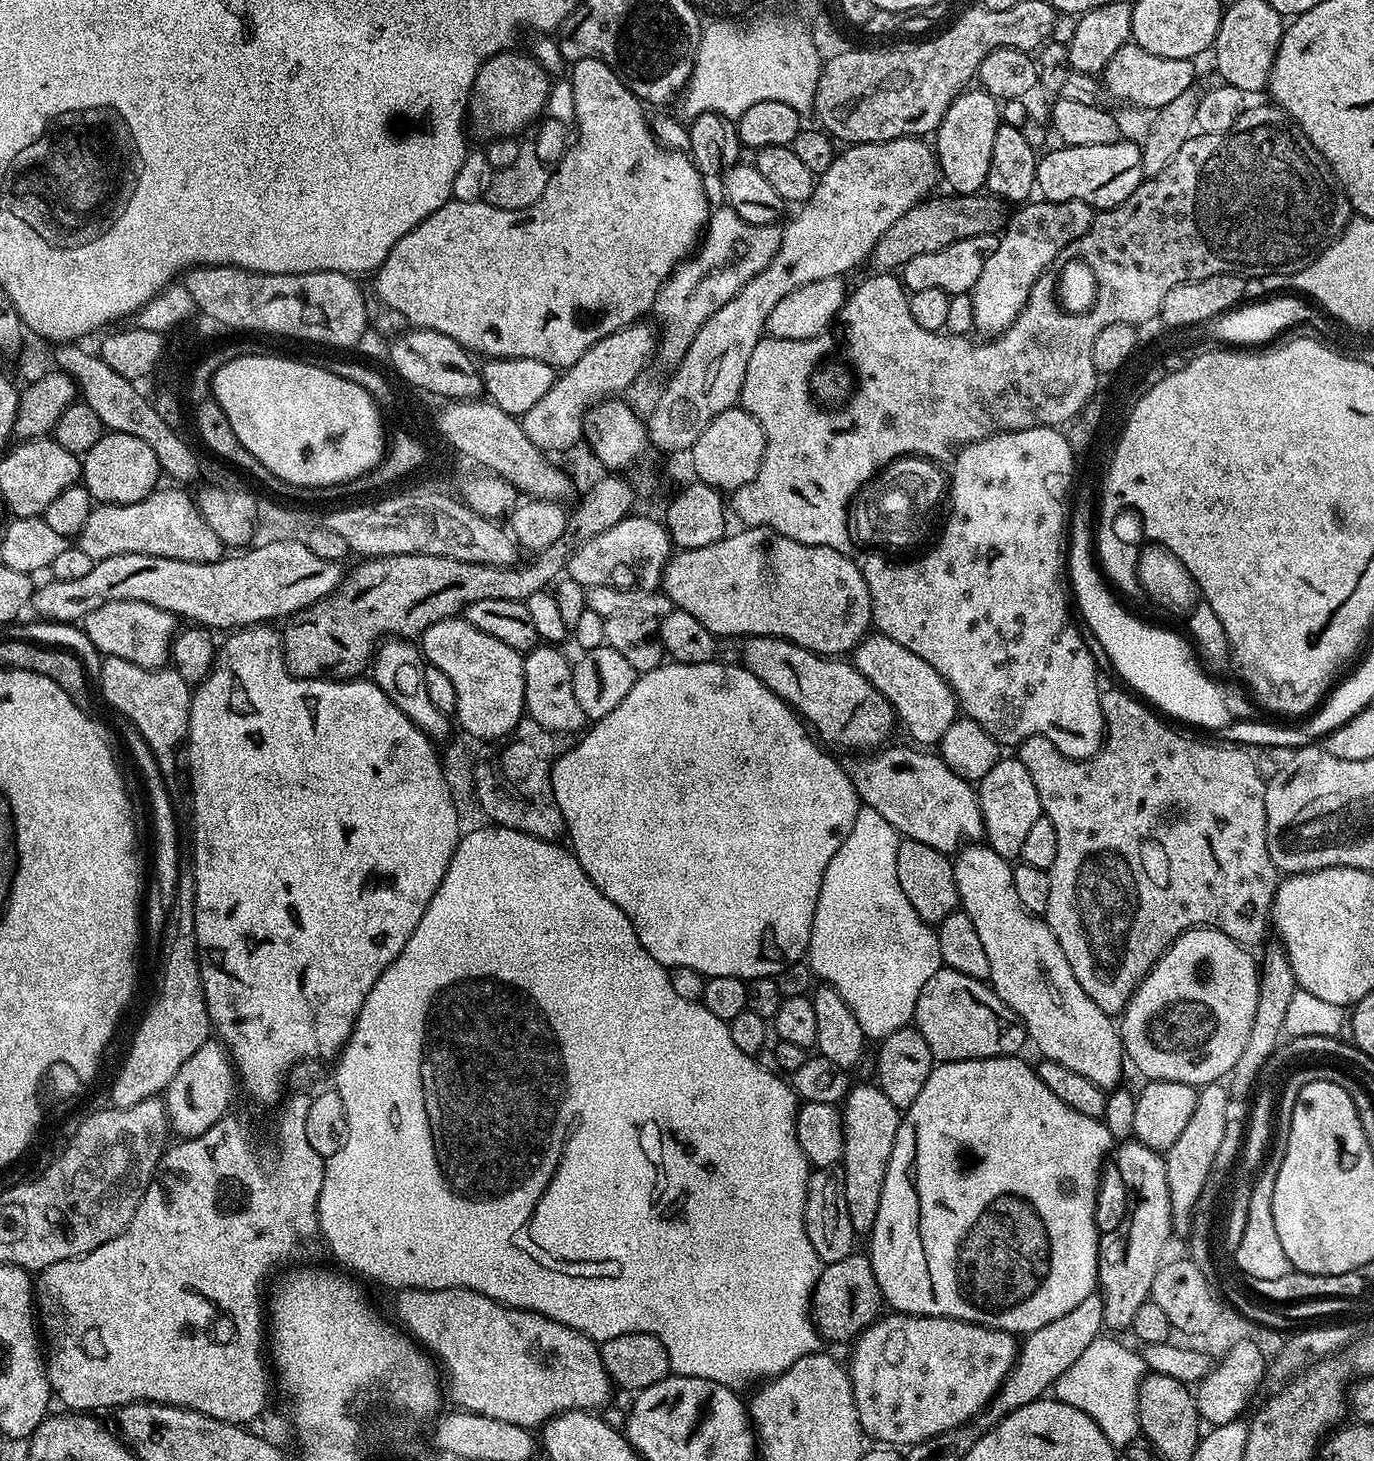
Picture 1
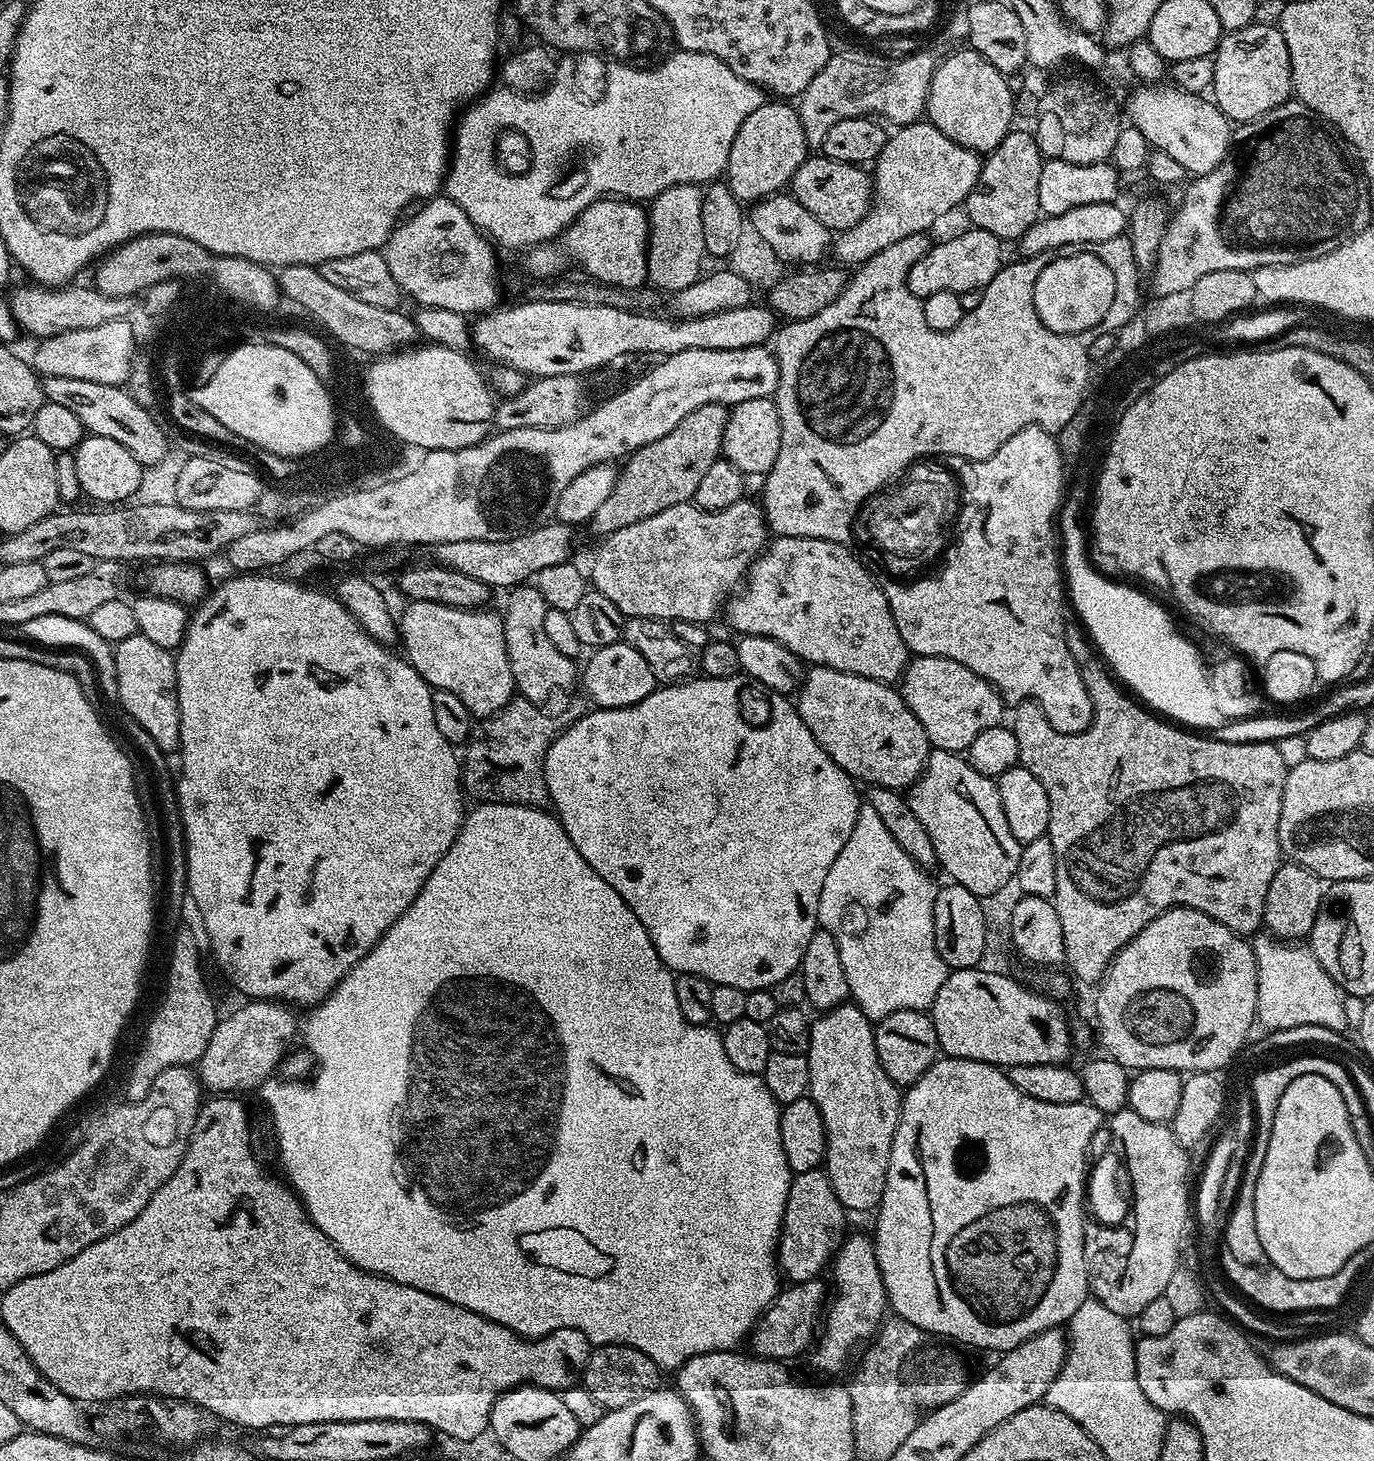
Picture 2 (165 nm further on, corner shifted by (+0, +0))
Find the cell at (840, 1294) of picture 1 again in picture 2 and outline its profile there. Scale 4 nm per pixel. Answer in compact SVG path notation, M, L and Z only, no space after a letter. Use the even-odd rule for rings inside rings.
M823 1279L807 1280L801 1284L789 1283L781 1287L775 1300L771 1300L764 1309L755 1328L750 1333L751 1351L755 1355L777 1362L789 1362L795 1356L800 1356L813 1347L826 1311L826 1296L824 1300Z

